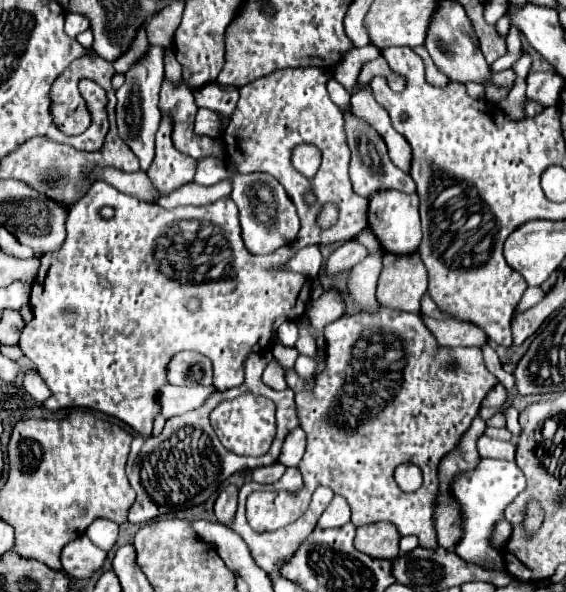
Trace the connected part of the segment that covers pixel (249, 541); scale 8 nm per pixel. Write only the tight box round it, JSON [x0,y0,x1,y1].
[230,481,334,575]

